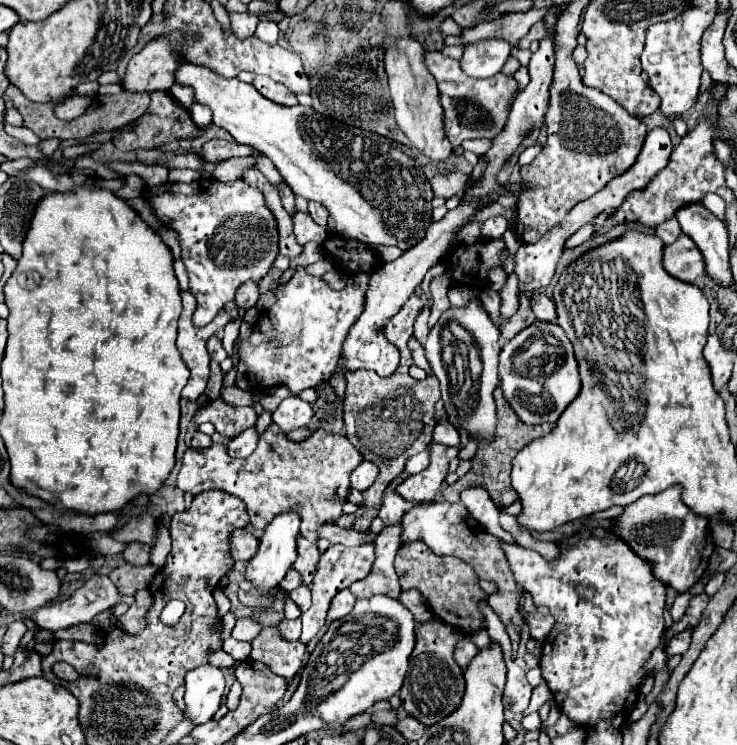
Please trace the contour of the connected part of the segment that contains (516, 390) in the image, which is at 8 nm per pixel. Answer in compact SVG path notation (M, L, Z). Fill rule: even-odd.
M536 321L530 327L522 329L514 339L510 339L502 351L500 351L500 387L504 393L504 399L510 403L510 407L514 409L514 413L530 425L536 423L556 423L556 419L562 415L562 411L568 407L568 403L572 403L572 399L580 393L580 377L578 377L578 363L574 359L574 351L572 351L572 343L566 337L566 333L562 331L560 325L556 323L542 323ZM544 333L552 335L554 339L558 339L560 347L562 347L562 355L560 355L560 365L556 365L550 373L540 373L536 377L524 377L524 367L520 369L518 365L524 365L522 359L522 345L528 345L536 339L540 339Z

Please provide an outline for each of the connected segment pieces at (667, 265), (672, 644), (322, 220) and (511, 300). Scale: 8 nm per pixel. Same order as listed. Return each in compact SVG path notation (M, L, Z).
M680 233L680 237L664 249L664 269L680 281L694 283L694 279L702 275L706 267L696 243L688 235Z
M686 629L686 631L678 633L676 637L672 637L666 645L666 655L672 657L672 655L678 655L678 653L684 653L690 645L690 633L692 633L692 629Z
M310 203L310 207L308 207L308 211L310 211L310 215L312 215L312 219L318 223L318 225L324 225L326 227L326 223L328 223L328 211L320 205L320 203Z
M510 273L506 285L500 291L502 297L502 309L500 309L500 317L508 319L508 315L514 315L514 311L518 309L518 275Z

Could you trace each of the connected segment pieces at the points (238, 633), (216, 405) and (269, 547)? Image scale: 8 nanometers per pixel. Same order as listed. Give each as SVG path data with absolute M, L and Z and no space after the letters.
M240 617L240 619L236 621L236 627L232 629L232 637L250 643L260 631L262 631L260 621L256 621L254 617Z
M222 397L208 401L206 407L200 407L192 417L194 425L202 425L204 421L214 423L216 431L224 437L236 437L244 429L256 425L256 411L254 407L232 407Z
M294 509L276 515L268 523L268 527L266 527L262 539L260 539L258 553L250 559L250 563L246 567L246 579L252 581L258 591L270 591L282 581L282 577L286 575L286 571L292 567L292 563L296 559L296 539L298 539L298 535L300 535L300 515Z

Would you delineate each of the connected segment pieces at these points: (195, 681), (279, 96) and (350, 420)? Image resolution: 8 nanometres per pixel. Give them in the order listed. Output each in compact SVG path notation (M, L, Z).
M202 665L186 673L186 717L196 725L214 717L222 705L224 675L214 665Z
M256 77L254 83L252 83L266 99L272 99L274 103L280 103L280 105L298 105L298 99L294 93L290 93L284 85L280 83L274 83L272 79L266 79L266 77Z
M414 295L406 301L406 305L402 307L402 311L390 319L388 323L388 329L386 329L386 337L392 337L392 343L400 349L400 365L398 369L390 375L390 377L380 377L376 375L374 371L346 371L346 407L344 407L344 419L346 419L346 437L348 441L362 453L362 457L366 461L372 461L378 469L380 469L380 475L378 479L374 481L374 487L368 487L366 491L362 491L362 497L364 497L364 503L360 505L360 509L364 511L360 517L356 517L354 521L354 527L352 531L362 531L364 535L370 535L370 525L372 525L372 519L378 515L378 505L380 505L380 499L382 499L382 493L384 489L388 487L388 483L402 473L404 469L404 463L408 457L424 451L428 447L428 443L432 441L432 431L434 431L434 403L440 399L440 389L438 389L438 379L436 377L426 377L422 381L418 379L412 379L408 375L408 367L412 365L412 357L410 357L410 349L408 349L408 337L412 335L412 325L414 325L414 319L416 315L420 313L422 309L422 301Z

